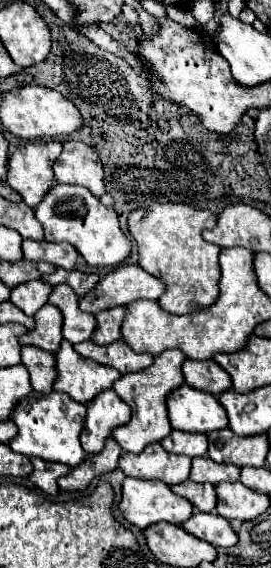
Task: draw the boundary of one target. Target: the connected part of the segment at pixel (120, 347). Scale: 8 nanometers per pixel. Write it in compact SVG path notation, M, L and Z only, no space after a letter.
M83 341L83 343L77 343L73 347L81 357L99 361L103 365L111 365L117 371L121 371L123 375L133 373L133 371L141 371L153 363L153 355L149 355L149 353L139 355L129 345L125 345L125 341L115 341L115 343L105 345L105 347L95 345L91 341Z

